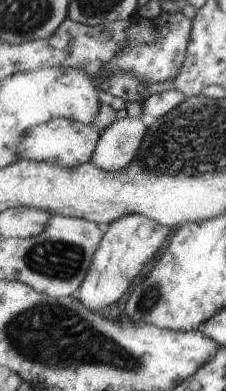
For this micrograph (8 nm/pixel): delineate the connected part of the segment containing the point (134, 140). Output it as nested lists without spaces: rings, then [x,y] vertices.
[[[141,117],[116,120],[102,133],[92,162],[111,173],[125,170],[137,159],[148,131]]]

